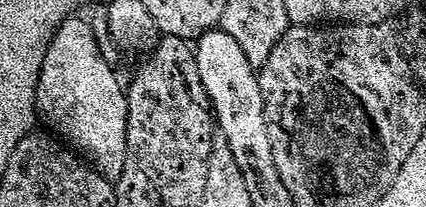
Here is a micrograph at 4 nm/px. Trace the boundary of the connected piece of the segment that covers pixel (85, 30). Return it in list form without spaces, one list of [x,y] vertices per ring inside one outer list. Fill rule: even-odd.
[[[78,17],[67,18],[44,56],[36,114],[63,138],[59,139],[71,151],[81,155],[102,177],[117,183],[126,167],[127,91],[106,63],[93,28]]]

